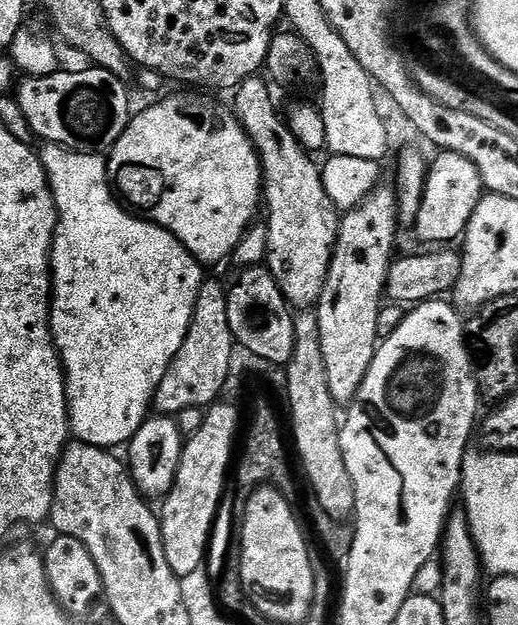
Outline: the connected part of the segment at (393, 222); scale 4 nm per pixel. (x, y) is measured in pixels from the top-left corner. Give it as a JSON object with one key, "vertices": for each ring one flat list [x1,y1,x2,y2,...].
{"vertices":[[377,184,355,209,342,214,329,275,317,306,321,331,321,355,325,355,325,375,329,383,329,391,337,403,349,403,355,398,369,371,369,363,373,363,373,355,381,340,379,308,382,307,383,301,385,302,387,276,391,270,391,262,396,256,395,236,399,231,401,231,401,224,398,213,398,195,390,184]]}

